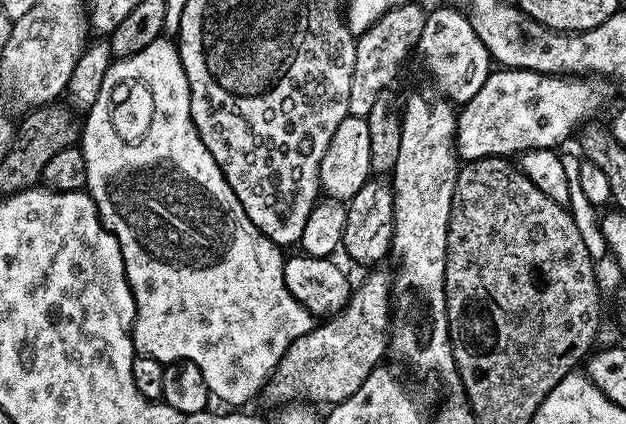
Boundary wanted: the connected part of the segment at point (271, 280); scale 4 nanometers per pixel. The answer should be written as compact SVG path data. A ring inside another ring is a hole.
M163 36L152 40L152 44L148 44L148 48L144 48L140 52L135 54L128 54L119 57L117 60L111 61L108 72L104 72L104 84L100 84L100 92L96 96L96 104L92 104L92 108L85 115L84 125L81 127L81 139L80 149L83 154L84 164L86 165L86 185L85 189L88 191L90 199L96 204L98 209L98 217L102 220L102 225L110 231L111 234L116 236L116 240L120 244L122 249L122 268L126 272L126 279L130 281L130 290L134 293L134 329L132 331L134 335L134 349L138 354L147 354L152 356L156 360L160 360L163 364L169 364L179 362L181 359L196 359L199 368L202 369L204 380L209 393L219 398L222 402L231 402L231 407L242 408L249 398L254 398L257 394L263 393L264 387L267 382L270 381L271 374L274 373L274 369L280 364L280 360L284 356L284 352L292 344L292 340L296 340L300 336L307 334L308 331L314 329L316 325L315 315L311 314L294 298L292 292L286 287L286 271L284 269L284 254L280 247L272 241L268 235L263 234L257 226L254 225L252 219L246 214L246 209L240 204L240 200L236 196L236 192L228 184L228 180L221 174L219 178L214 178L214 182L206 182L206 200L202 200L202 206L194 206L194 208L184 208L184 204L190 204L190 196L156 196L146 208L140 208L138 210L138 216L134 218L136 214L136 208L140 206L140 172L136 174L128 174L128 176L136 176L136 178L120 178L120 172L122 176L126 176L124 170L132 170L132 164L126 164L124 160L118 160L120 158L120 150L122 148L112 148L110 144L104 144L104 140L116 140L116 134L112 124L108 122L108 92L116 90L122 82L128 82L130 76L136 76L136 78L146 78L146 82L158 82L156 88L154 88L154 96L156 96L156 108L160 110L162 106L162 112L166 110L168 100L164 100L166 96L168 98L176 98L176 102L180 102L180 108L170 108L172 112L170 114L180 114L182 120L172 120L174 126L166 126L166 128L176 128L178 124L176 122L182 122L178 130L174 132L184 132L186 136L192 134L192 128L188 126L188 116L186 116L186 110L190 107L190 85L188 84L188 76L184 72L182 67L182 58L178 55L177 45L169 37ZM184 210L202 210L200 214L198 212L192 212L190 216L180 216L186 214Z

